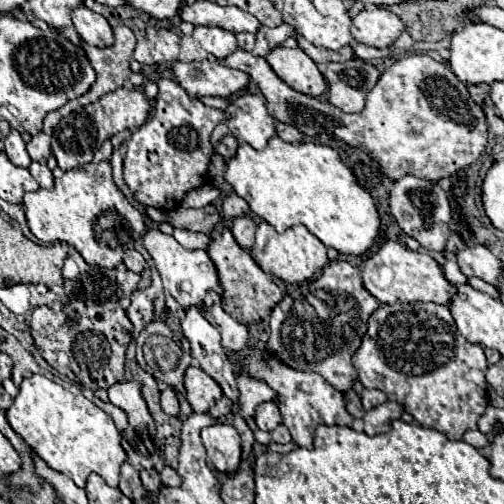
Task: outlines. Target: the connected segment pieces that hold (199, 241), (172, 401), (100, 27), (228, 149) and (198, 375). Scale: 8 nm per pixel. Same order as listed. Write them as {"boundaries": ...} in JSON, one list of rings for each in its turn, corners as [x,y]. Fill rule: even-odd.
{"boundaries":[[[[174,229],[172,235],[186,249],[206,249],[208,243],[210,243],[210,235],[206,235],[206,233],[196,233],[196,231],[186,231],[186,229]]],[[[166,387],[166,389],[162,391],[162,399],[160,399],[160,405],[162,405],[162,409],[164,409],[168,415],[178,415],[178,413],[180,413],[178,397],[176,397],[174,389],[170,389],[170,387]]],[[[80,5],[72,13],[72,21],[74,21],[76,31],[88,45],[94,45],[94,47],[112,47],[114,45],[112,27],[106,21],[106,17],[102,17],[100,13],[94,13],[88,7]]],[[[226,135],[226,137],[220,141],[220,145],[218,145],[218,153],[224,155],[226,159],[234,157],[234,155],[236,155],[236,149],[238,149],[238,141],[236,141],[232,135]]],[[[190,365],[190,369],[186,369],[184,387],[186,399],[196,413],[208,413],[208,409],[224,395],[220,385],[196,365]]]]}

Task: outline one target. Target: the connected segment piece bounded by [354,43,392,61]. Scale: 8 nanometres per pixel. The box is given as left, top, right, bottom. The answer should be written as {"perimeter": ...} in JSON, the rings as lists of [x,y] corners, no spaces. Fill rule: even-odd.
{"perimeter":[[[358,43],[356,49],[354,49],[354,55],[360,59],[364,59],[364,61],[370,61],[370,59],[376,59],[376,57],[386,57],[390,53],[390,49],[392,47],[388,47],[388,49],[382,51],[382,49],[376,49],[376,47],[368,47],[368,45]]]}

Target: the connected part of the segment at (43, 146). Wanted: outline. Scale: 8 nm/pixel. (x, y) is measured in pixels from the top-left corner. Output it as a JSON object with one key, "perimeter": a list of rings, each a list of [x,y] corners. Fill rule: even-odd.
{"perimeter":[[[38,133],[32,137],[32,141],[26,145],[32,161],[40,161],[40,163],[46,163],[46,159],[52,155],[50,151],[50,137],[46,133]]]}

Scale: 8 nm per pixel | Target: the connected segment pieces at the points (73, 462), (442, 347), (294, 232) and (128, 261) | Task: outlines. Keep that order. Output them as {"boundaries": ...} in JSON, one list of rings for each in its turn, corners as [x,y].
{"boundaries":[[[[32,375],[22,381],[6,417],[10,427],[36,451],[36,455],[52,469],[68,475],[78,487],[86,485],[90,473],[98,473],[110,487],[118,487],[120,465],[126,461],[126,453],[120,447],[120,433],[112,417],[84,395],[74,397],[44,375]]],[[[394,303],[380,305],[368,321],[366,337],[358,353],[352,357],[358,379],[366,389],[380,389],[388,395],[388,399],[402,405],[406,413],[410,413],[420,427],[430,427],[444,433],[448,439],[462,439],[464,431],[476,429],[478,419],[484,415],[488,407],[486,397],[486,357],[480,345],[468,343],[446,305],[438,303]]],[[[262,221],[256,231],[256,243],[252,247],[252,255],[262,269],[266,269],[268,273],[286,283],[300,283],[312,279],[318,271],[322,271],[328,265],[324,243],[318,237],[314,237],[304,225],[296,225],[286,229],[284,233],[278,233],[270,223]]],[[[130,249],[130,251],[126,251],[126,255],[124,255],[124,265],[126,265],[130,271],[134,271],[134,273],[142,273],[146,261],[144,261],[144,257],[142,257],[136,249]]]]}

